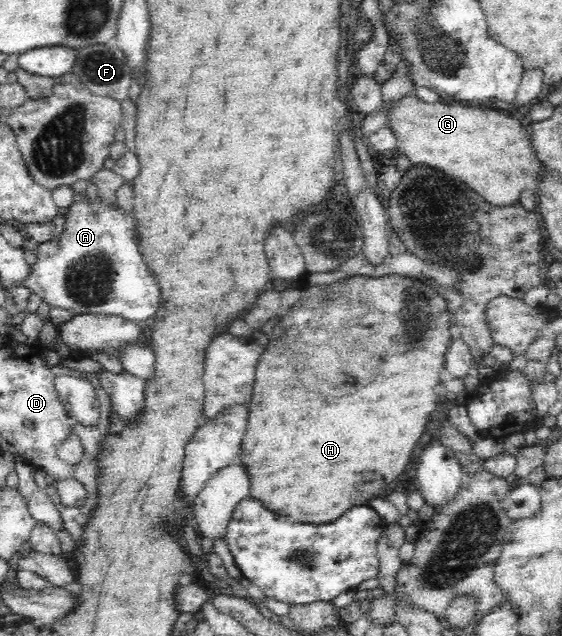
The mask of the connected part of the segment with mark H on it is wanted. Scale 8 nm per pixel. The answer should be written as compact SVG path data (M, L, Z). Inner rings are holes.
M399 274L385 277L351 276L333 283L308 286L302 290L301 297L283 315L272 329L268 346L260 355L254 388L249 406L249 427L241 447L241 466L245 467L251 481L250 497L261 501L267 511L287 515L297 523L309 523L317 526L330 525L350 511L353 507L370 506L371 500L385 495L385 489L393 486L405 471L411 459L413 447L423 433L423 427L437 407L427 407L425 403L437 403L437 393L433 385L439 385L439 371L444 367L444 355L451 339L449 334L451 315L447 307L447 296L444 292L435 291L428 280L401 276ZM365 483L365 495L353 495L353 485Z

